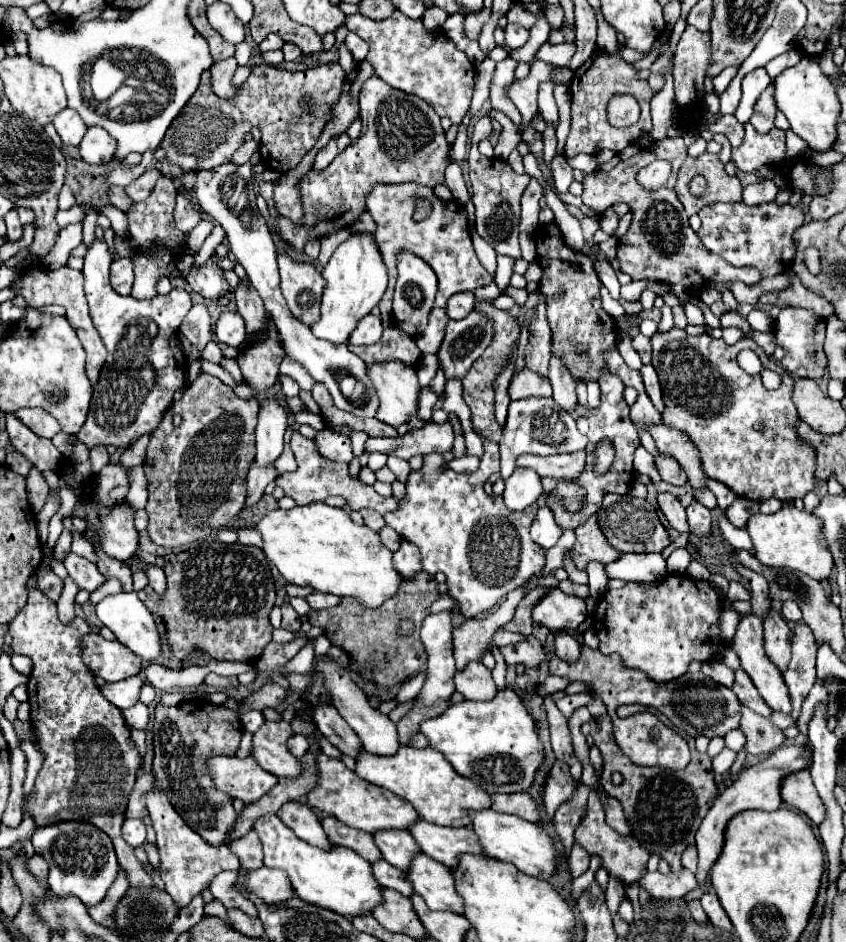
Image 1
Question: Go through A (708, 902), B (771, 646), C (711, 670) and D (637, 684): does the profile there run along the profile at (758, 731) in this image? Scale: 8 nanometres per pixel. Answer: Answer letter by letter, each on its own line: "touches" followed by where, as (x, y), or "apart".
A: apart
B: apart
C: apart
D: touches (740, 716)

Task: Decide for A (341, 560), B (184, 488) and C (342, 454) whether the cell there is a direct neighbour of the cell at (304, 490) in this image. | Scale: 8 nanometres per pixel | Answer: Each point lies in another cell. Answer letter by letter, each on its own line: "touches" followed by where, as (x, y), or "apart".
A: touches (310, 503)
B: apart
C: touches (324, 456)

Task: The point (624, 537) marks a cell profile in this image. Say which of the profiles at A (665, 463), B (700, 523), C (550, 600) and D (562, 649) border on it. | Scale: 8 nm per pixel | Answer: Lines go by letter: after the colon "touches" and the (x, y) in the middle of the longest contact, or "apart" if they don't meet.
A: apart
B: apart
C: apart
D: apart

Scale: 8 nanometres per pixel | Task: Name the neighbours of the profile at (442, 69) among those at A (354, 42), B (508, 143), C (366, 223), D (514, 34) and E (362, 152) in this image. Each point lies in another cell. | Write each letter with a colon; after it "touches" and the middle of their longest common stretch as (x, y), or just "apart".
A: touches (362, 39)
B: apart
C: apart
D: apart
E: touches (409, 93)

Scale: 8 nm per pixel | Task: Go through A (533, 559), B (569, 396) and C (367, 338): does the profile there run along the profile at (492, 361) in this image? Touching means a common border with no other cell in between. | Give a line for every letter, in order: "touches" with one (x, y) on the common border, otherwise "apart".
A: touches (491, 441)
B: apart
C: apart

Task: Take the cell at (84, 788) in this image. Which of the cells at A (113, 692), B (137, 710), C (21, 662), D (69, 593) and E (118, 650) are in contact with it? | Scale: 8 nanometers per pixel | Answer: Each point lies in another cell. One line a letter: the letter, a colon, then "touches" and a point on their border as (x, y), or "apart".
A: touches (109, 701)
B: touches (125, 721)
C: touches (27, 656)
D: touches (59, 616)
E: touches (82, 654)

